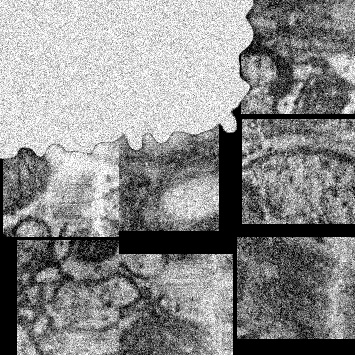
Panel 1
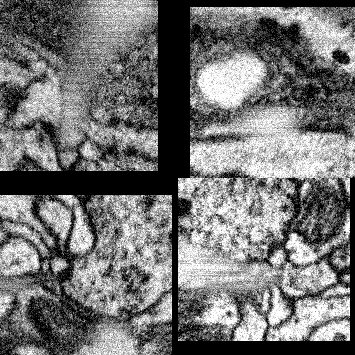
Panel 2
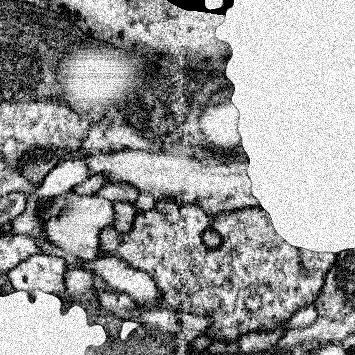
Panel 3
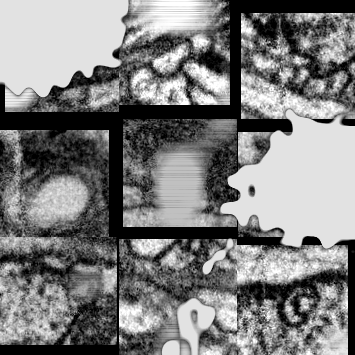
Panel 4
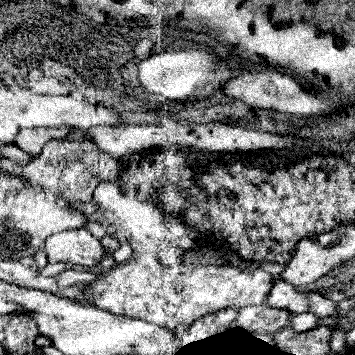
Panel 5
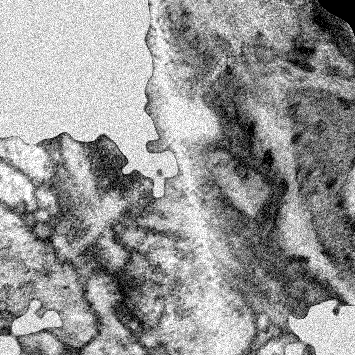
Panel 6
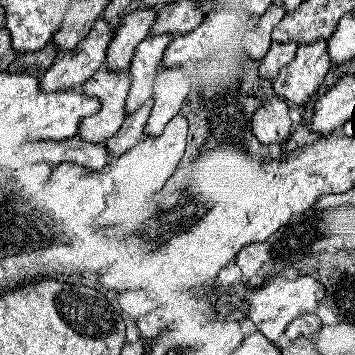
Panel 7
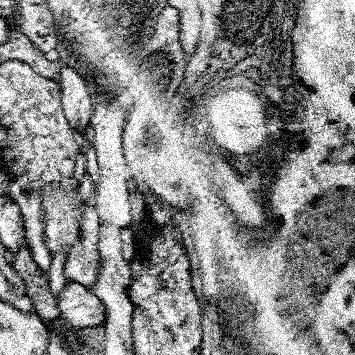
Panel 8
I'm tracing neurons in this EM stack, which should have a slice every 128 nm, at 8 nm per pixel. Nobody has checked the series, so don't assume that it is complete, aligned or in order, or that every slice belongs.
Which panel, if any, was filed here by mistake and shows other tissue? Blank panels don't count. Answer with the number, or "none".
7

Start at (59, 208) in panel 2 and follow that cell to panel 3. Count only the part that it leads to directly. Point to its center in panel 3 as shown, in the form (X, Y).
(267, 264)

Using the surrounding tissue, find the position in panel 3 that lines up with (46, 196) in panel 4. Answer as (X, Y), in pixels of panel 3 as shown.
(210, 123)

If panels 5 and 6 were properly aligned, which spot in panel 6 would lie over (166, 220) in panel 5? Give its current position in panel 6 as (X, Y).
(97, 232)

